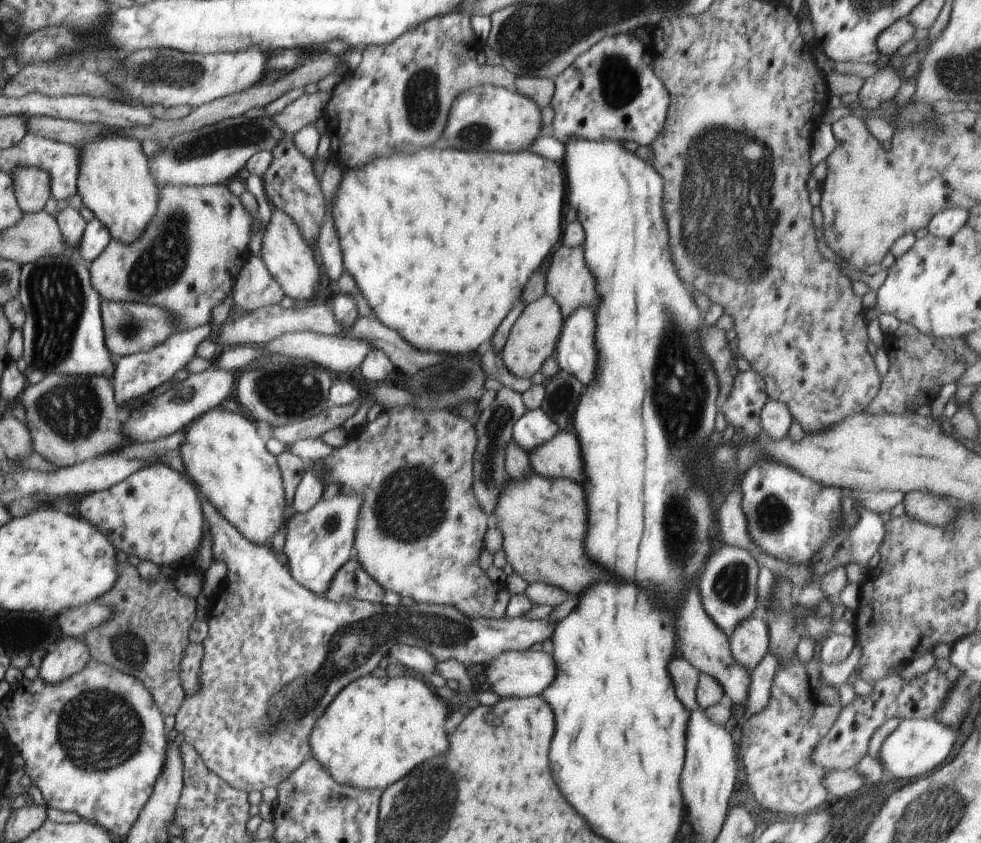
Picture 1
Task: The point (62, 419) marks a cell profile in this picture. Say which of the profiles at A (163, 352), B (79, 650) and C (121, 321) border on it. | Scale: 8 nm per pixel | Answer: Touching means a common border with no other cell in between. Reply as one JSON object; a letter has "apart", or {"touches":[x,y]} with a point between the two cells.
{"A":{"touches":[113,393]},"B":"apart","C":"apart"}

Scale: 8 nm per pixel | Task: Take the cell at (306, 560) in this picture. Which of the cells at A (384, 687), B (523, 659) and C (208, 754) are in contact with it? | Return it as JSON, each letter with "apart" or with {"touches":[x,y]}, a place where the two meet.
{"A":"apart","B":"apart","C":{"touches":[301,584]}}

